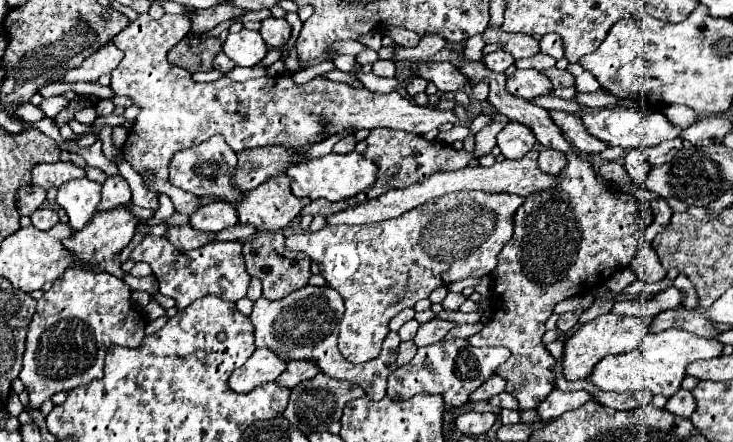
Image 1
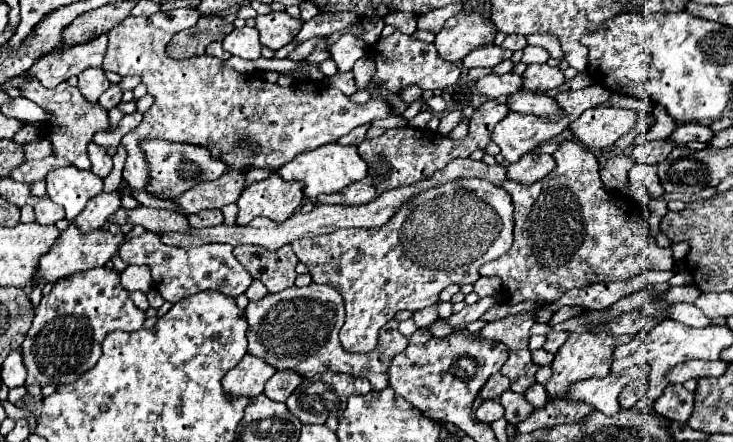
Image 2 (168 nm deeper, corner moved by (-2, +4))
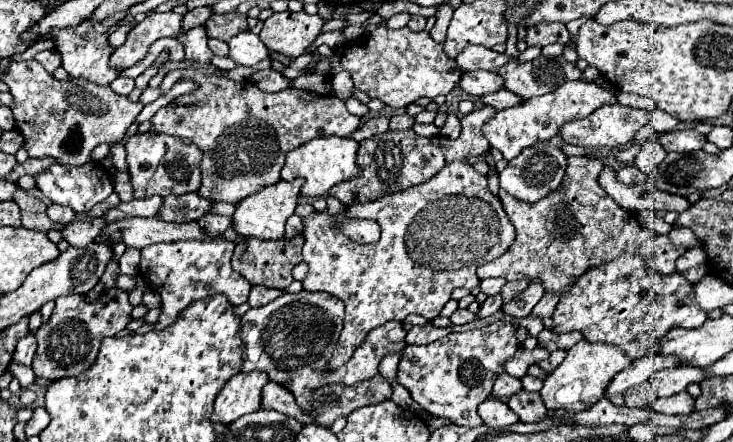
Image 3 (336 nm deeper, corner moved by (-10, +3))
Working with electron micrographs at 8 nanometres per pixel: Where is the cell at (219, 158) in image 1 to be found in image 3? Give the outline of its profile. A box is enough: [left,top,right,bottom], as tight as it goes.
[126,134,200,198]

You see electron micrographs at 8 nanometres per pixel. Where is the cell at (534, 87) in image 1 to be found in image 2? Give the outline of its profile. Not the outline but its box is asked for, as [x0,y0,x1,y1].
[474,73,522,99]

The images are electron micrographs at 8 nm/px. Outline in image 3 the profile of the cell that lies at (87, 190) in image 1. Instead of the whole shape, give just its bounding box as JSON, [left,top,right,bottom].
[36,162,114,214]

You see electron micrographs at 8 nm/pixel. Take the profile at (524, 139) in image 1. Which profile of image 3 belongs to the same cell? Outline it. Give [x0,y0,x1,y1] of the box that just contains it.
[482,82,616,160]

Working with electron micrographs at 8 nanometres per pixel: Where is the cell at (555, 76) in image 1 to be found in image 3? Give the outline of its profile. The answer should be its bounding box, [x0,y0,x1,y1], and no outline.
[498,30,582,98]

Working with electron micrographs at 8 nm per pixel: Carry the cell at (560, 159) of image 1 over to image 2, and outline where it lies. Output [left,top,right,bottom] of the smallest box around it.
[506,153,556,185]

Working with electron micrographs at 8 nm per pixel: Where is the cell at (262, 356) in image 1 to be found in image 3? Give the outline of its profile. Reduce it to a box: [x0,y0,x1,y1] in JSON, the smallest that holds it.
[212,370,268,424]

